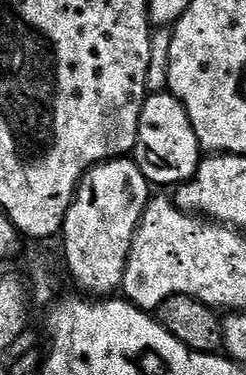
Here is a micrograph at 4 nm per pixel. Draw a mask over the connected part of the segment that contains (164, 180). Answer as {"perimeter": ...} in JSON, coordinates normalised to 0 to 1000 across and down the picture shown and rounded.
{"perimeter":[[[622,248],[593,261],[565,301],[565,365],[533,408],[545,435],[565,440],[581,472],[614,493],[715,501],[780,477],[825,421],[809,365],[760,312],[760,291],[695,248]]]}

